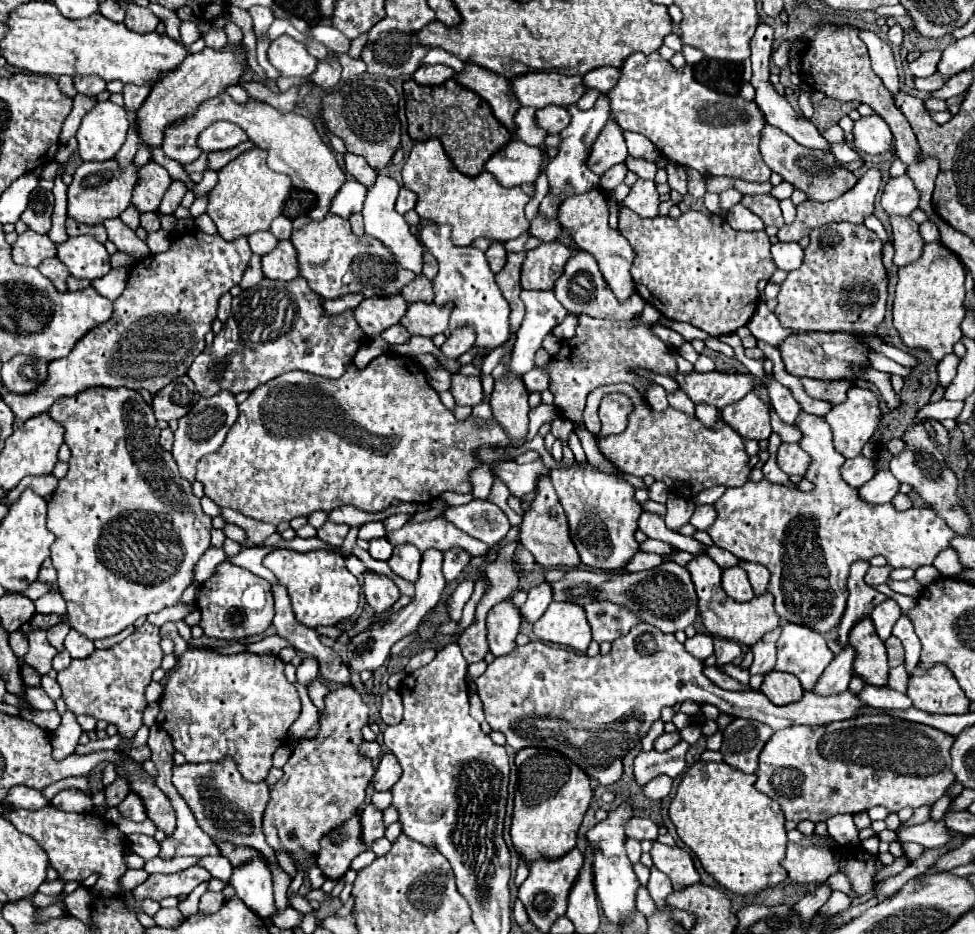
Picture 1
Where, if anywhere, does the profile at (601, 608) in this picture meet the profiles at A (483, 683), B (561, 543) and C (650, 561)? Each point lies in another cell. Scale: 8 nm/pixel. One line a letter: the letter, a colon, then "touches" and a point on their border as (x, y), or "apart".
A: touches (627, 632)
B: apart
C: apart

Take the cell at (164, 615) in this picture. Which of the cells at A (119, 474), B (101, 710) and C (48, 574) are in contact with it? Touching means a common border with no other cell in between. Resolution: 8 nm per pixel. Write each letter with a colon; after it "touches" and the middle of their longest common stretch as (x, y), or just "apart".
A: touches (162, 609)
B: touches (153, 623)
C: apart

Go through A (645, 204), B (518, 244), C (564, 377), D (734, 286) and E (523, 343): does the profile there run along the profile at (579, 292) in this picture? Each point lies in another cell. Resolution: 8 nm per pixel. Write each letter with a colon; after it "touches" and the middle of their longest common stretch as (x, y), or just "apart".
A: apart
B: apart
C: touches (605, 319)
D: touches (641, 297)
E: touches (560, 301)

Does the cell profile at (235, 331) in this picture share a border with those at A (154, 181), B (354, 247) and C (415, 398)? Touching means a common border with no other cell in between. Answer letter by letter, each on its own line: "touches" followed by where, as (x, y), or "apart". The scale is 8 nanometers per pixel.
A: apart
B: touches (293, 279)
C: touches (303, 371)

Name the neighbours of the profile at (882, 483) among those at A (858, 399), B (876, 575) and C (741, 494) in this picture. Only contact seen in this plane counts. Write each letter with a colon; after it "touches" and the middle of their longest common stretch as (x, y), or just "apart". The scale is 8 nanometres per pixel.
A: apart
B: apart
C: touches (870, 502)

